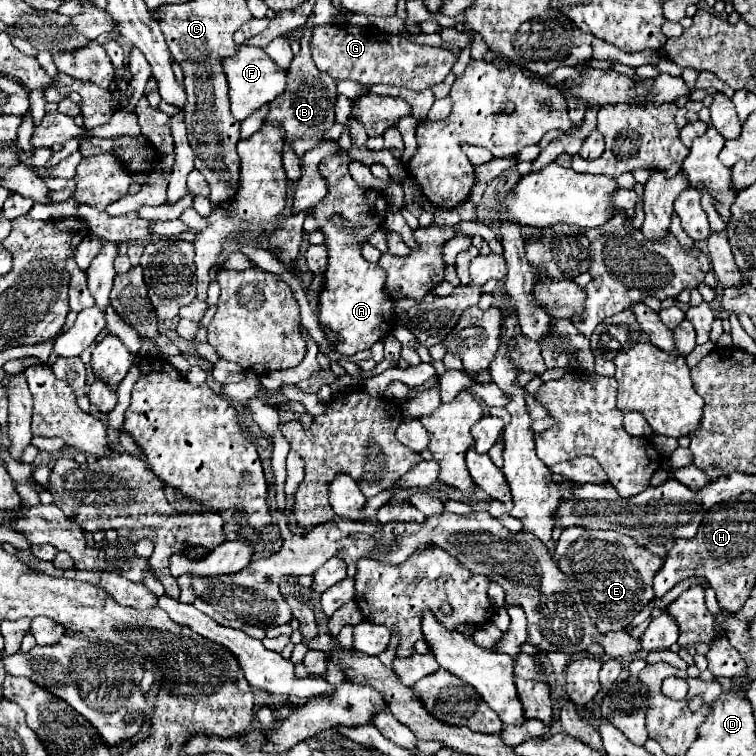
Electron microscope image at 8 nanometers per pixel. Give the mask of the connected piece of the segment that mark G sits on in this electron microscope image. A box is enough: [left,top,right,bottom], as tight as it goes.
[311,24,455,90]

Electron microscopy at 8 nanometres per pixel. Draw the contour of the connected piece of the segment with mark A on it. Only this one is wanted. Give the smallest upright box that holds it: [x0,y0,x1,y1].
[313,154,395,356]

